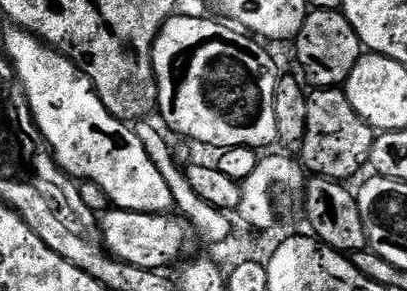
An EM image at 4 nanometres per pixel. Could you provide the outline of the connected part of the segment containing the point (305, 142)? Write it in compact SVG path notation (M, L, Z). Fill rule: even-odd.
M337 87L314 89L309 92L308 129L300 144L300 162L311 176L349 181L354 174L370 162L370 150L376 138L370 127L352 109L345 90Z

